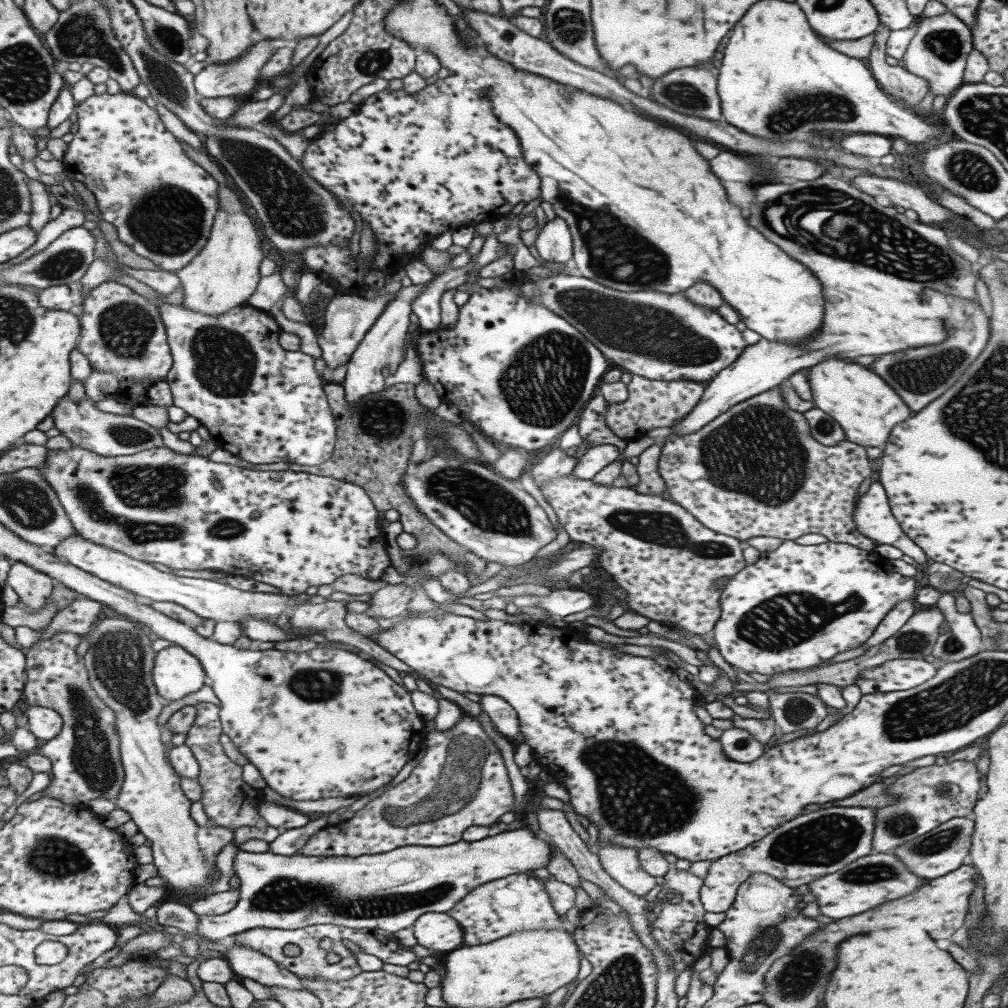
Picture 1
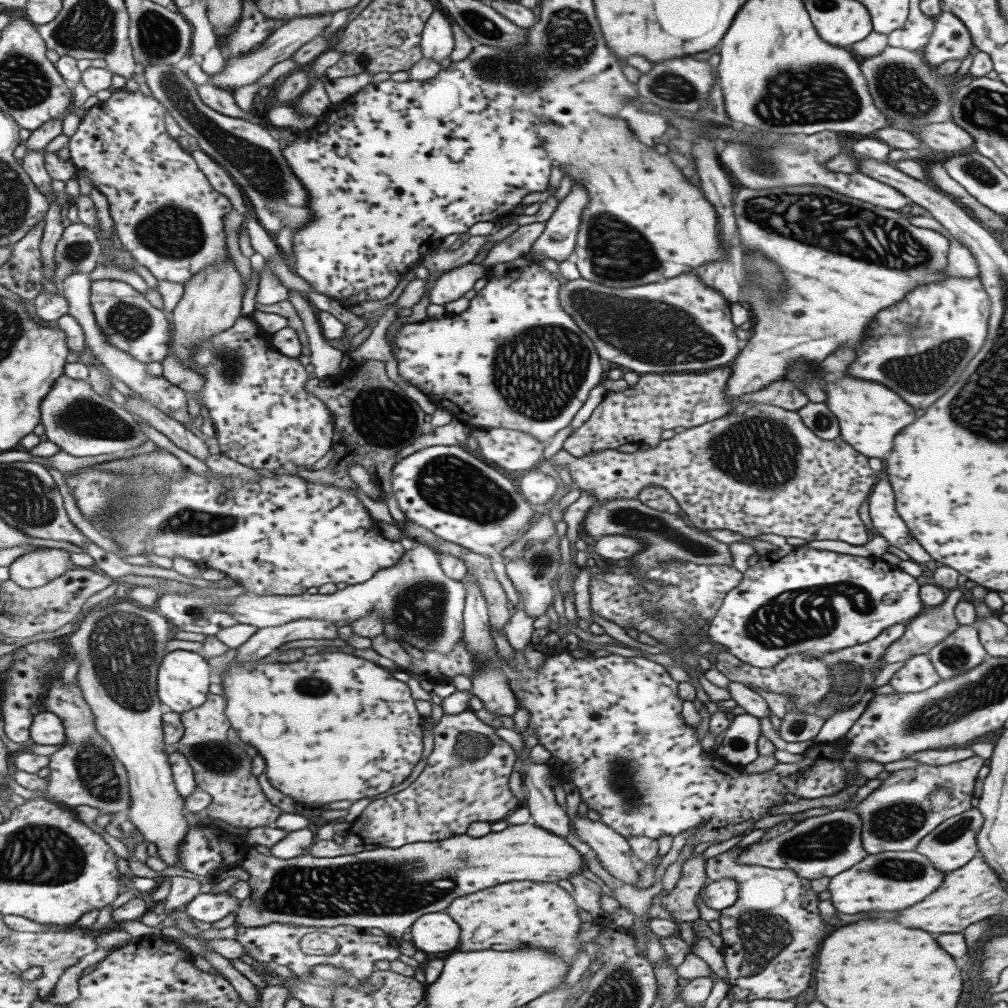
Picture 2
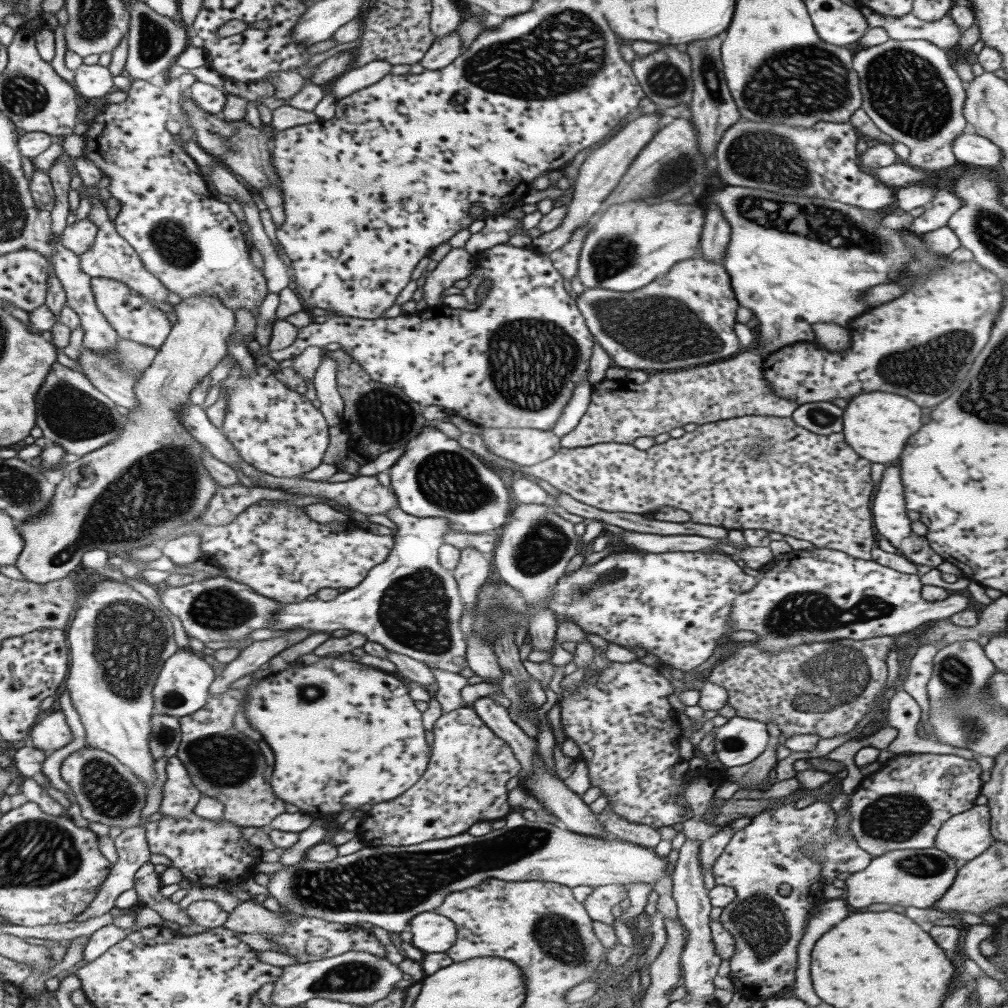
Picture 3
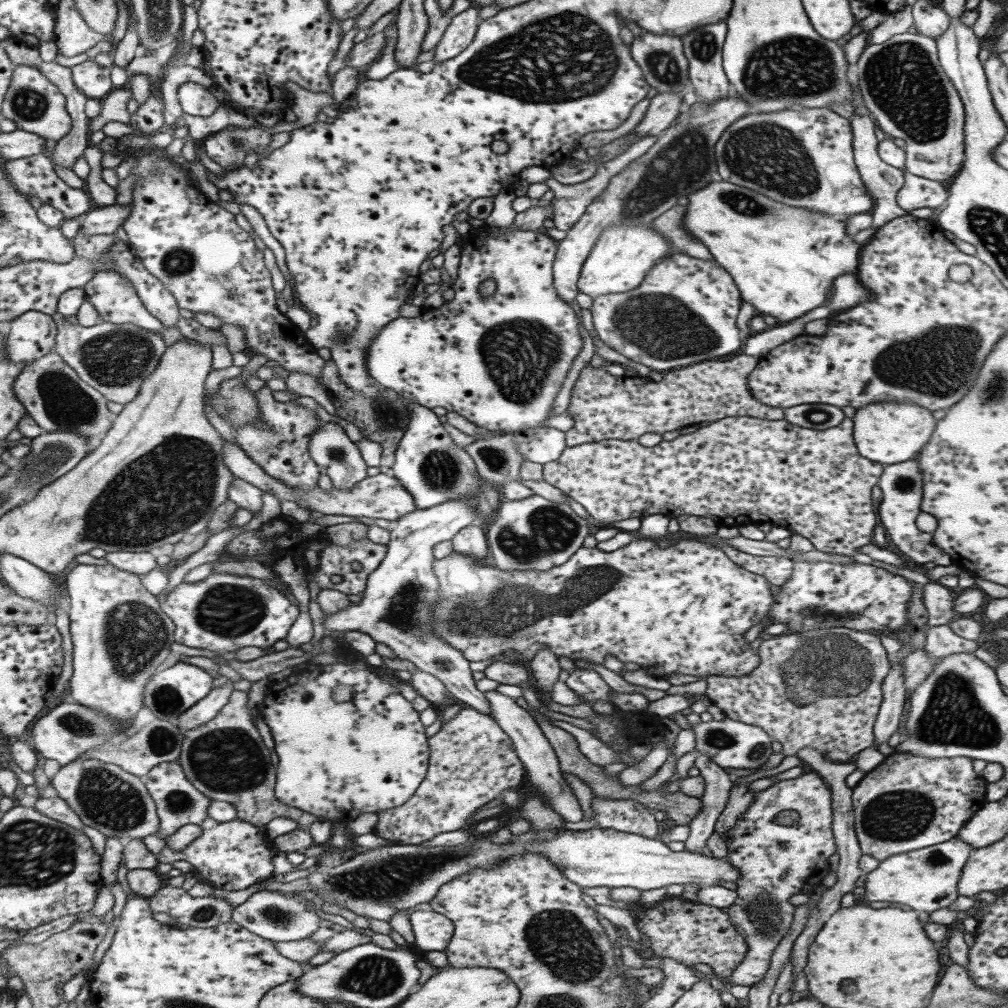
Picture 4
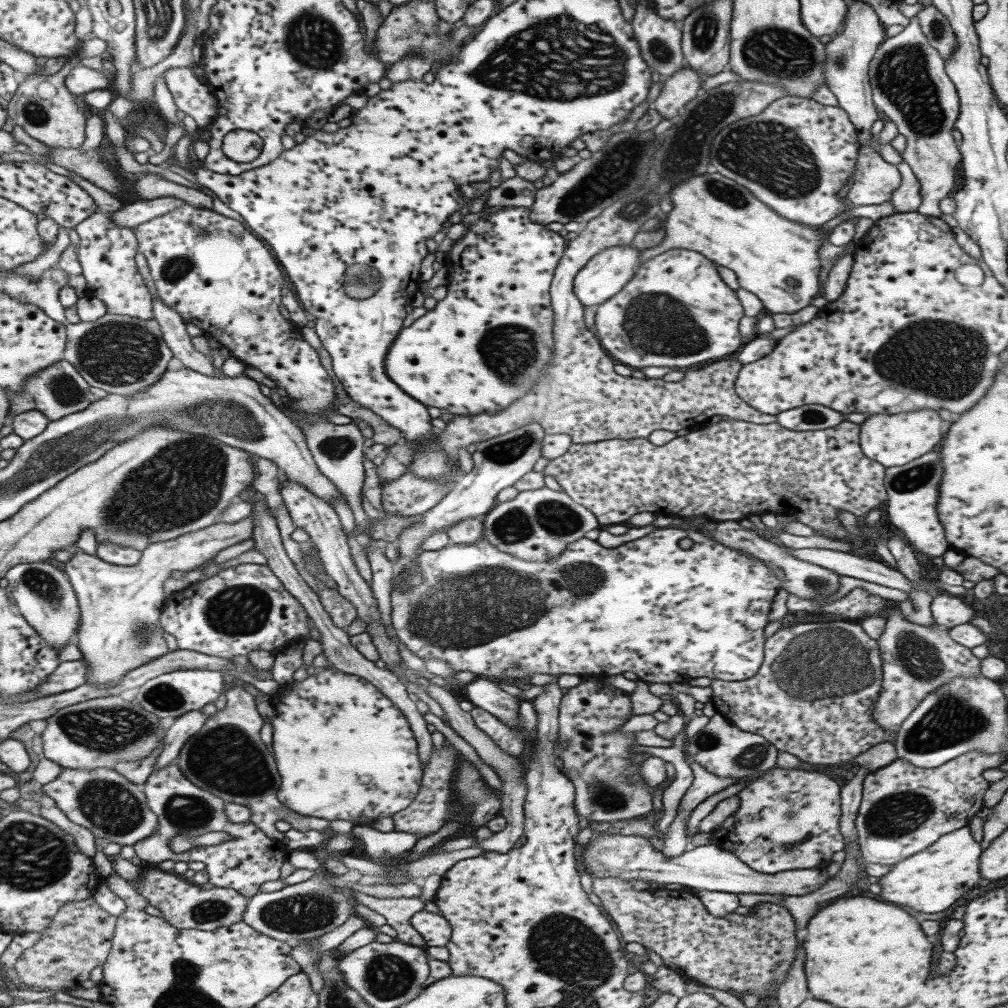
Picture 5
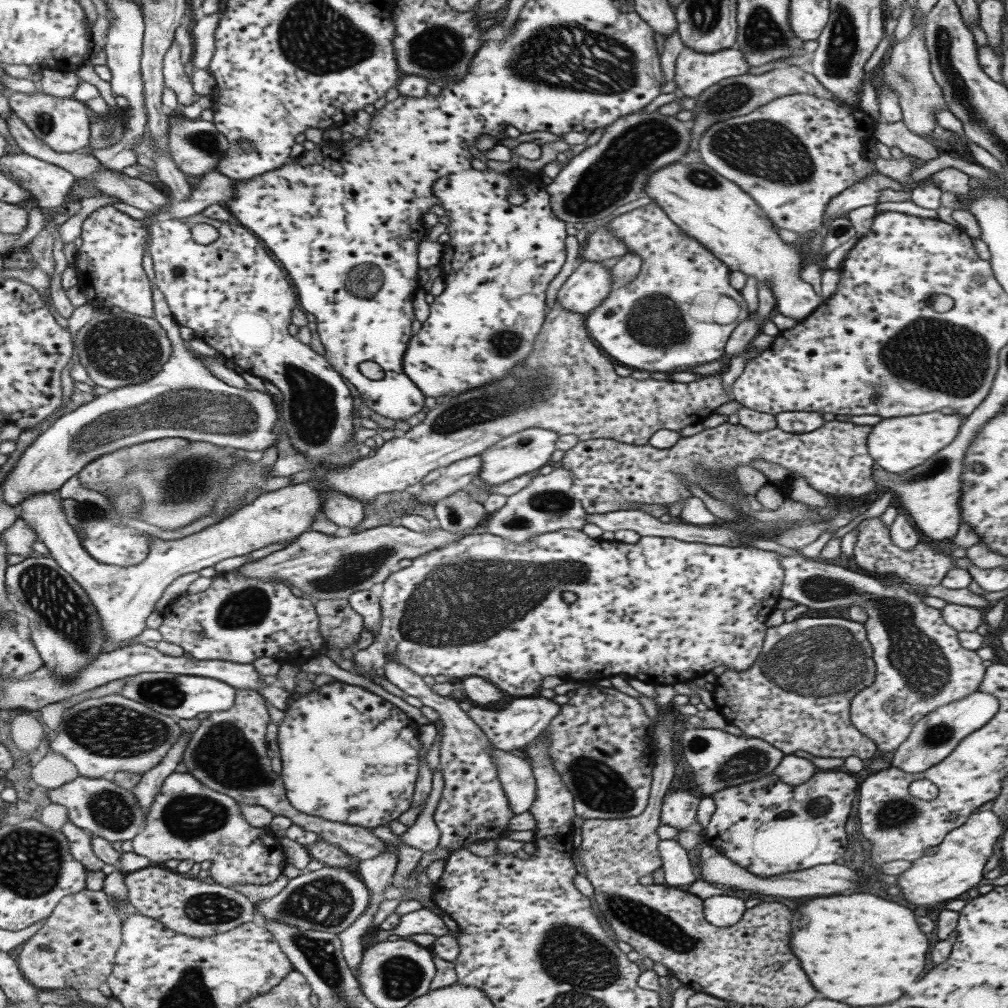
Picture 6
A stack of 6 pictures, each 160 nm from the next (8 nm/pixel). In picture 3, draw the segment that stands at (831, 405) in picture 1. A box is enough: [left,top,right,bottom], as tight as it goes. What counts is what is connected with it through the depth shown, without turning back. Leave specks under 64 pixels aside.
[841,392,921,466]

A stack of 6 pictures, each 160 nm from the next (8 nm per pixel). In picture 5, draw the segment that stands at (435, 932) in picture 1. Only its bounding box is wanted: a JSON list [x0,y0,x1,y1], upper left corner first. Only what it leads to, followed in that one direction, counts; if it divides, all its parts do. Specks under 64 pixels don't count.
[409,910,451,948]

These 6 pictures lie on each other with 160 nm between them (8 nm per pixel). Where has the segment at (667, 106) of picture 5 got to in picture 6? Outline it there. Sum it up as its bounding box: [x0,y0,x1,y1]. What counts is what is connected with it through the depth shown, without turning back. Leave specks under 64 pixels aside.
[674,46,749,98]

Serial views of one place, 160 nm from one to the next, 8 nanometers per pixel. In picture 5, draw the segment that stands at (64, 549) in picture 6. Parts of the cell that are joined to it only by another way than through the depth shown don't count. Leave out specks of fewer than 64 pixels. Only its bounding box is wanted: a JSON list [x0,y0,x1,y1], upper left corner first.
[64,516,253,687]

